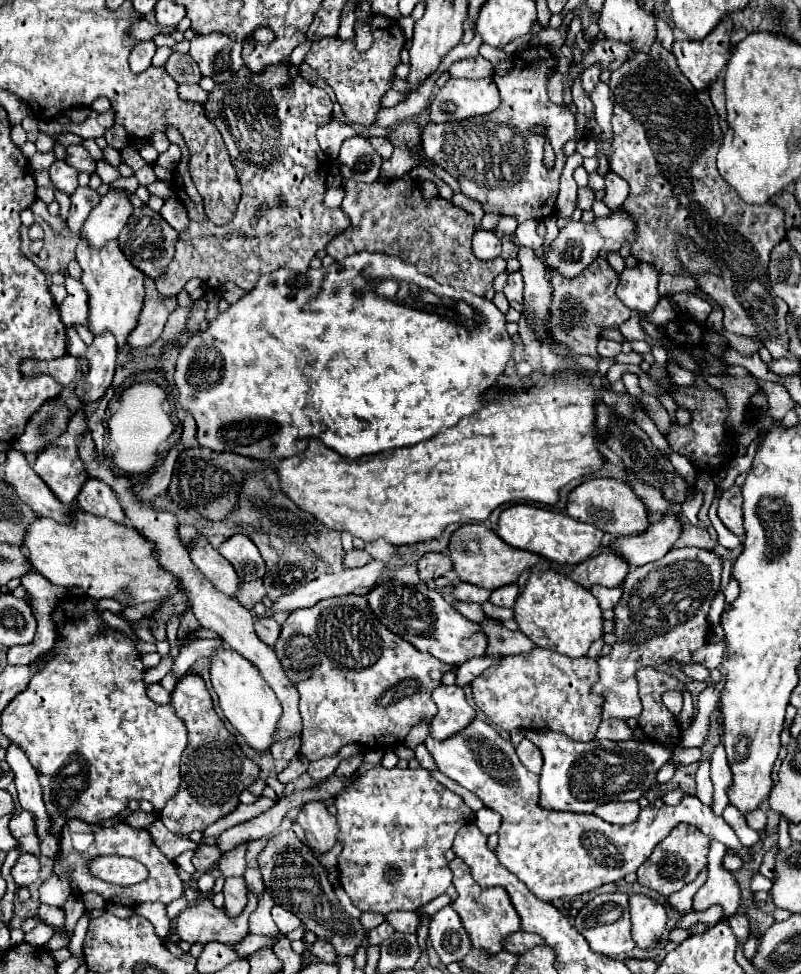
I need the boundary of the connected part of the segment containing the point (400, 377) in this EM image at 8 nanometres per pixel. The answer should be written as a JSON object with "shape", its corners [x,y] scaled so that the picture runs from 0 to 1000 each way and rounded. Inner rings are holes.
{"shape":[[[447,259],[427,269],[417,269],[397,277],[387,275],[380,281],[365,279],[360,275],[330,281],[315,300],[307,300],[297,310],[287,312],[285,318],[275,320],[255,341],[242,343],[232,351],[232,355],[222,363],[217,392],[222,398],[222,413],[245,431],[247,456],[255,460],[262,460],[267,464],[297,464],[302,468],[322,472],[355,472],[362,468],[362,462],[380,460],[382,452],[377,450],[397,450],[409,460],[417,460],[427,468],[444,472],[452,468],[522,456],[527,452],[534,452],[537,448],[544,448],[552,441],[569,437],[577,427],[587,427],[587,423],[592,425],[597,419],[604,417],[599,405],[612,398],[619,388],[632,380],[634,372],[639,370],[639,361],[642,353],[632,341],[629,322],[612,308],[587,302],[582,298],[547,292],[544,287],[524,281],[514,271],[507,271],[494,263]],[[482,287],[497,292],[497,298],[489,306],[472,302],[472,294]]]}

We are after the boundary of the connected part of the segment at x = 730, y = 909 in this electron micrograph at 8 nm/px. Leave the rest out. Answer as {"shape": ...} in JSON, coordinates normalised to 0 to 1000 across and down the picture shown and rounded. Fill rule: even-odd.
{"shape":[[[886,864],[884,877],[884,903],[866,920],[866,934],[876,936],[889,928],[899,928],[911,943],[924,928],[924,910],[914,895],[901,889],[901,881],[906,877],[906,869],[899,864]]]}

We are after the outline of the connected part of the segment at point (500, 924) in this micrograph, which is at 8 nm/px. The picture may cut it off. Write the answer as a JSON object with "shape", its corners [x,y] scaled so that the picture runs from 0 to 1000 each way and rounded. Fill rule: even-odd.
{"shape":[[[567,881],[562,885],[562,893],[567,895],[567,910],[572,914],[572,922],[567,924],[567,934],[572,934],[577,949],[587,961],[589,973],[604,975],[609,979],[622,979],[629,973],[629,965],[649,955],[649,943],[637,928],[637,920],[627,912],[599,912],[589,899],[587,891],[579,887],[577,881]]]}

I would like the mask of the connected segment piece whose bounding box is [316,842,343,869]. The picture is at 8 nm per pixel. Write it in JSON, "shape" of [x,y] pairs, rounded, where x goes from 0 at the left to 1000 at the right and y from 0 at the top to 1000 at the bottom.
{"shape":[[[421,864],[412,873],[412,875],[402,879],[395,879],[395,882],[400,885],[400,887],[402,887],[402,890],[406,892],[418,891],[421,889],[421,879],[423,879],[427,871],[427,866]]]}

